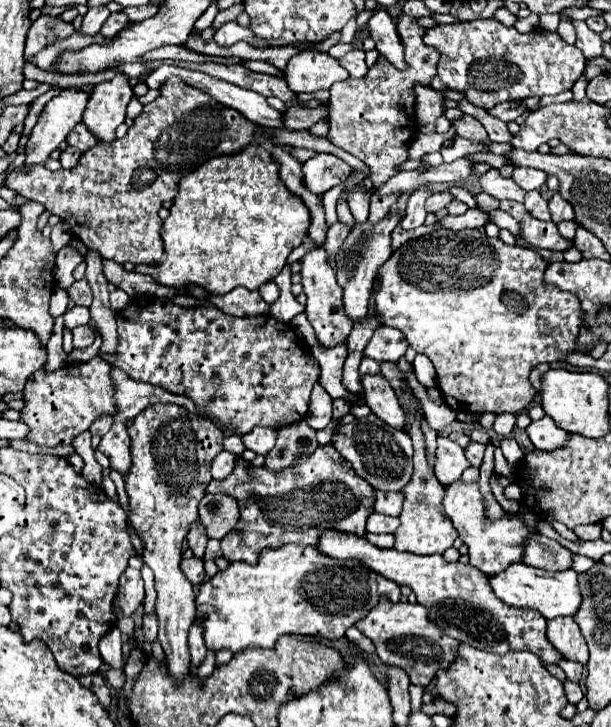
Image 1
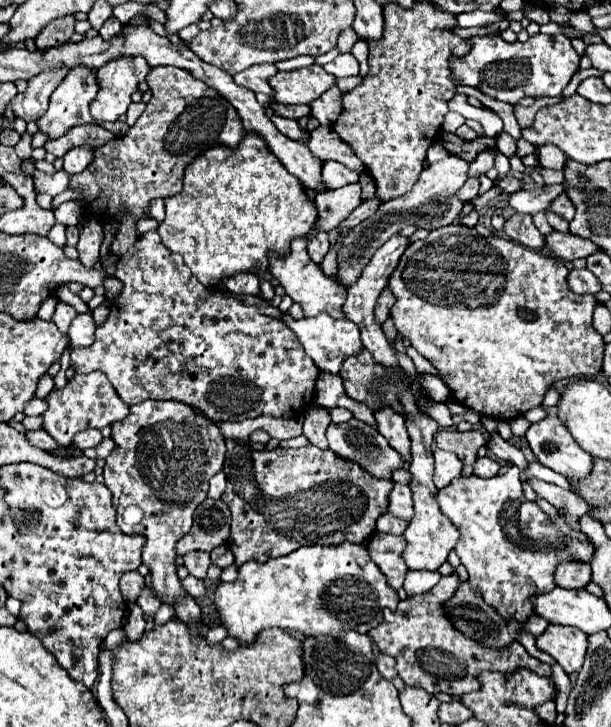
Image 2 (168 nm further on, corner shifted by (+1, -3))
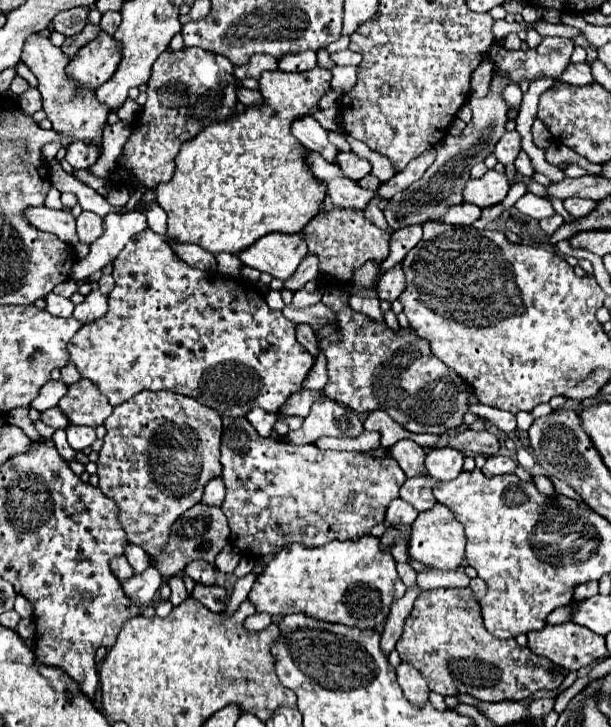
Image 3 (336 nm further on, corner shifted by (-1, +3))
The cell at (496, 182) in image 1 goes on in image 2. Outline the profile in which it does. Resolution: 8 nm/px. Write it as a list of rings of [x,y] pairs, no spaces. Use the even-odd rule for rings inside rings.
[[[563,184],[543,186],[543,188],[535,188],[535,190],[519,190],[509,196],[509,206],[515,212],[533,216],[537,212],[545,212],[551,206],[551,200],[555,200],[561,194],[565,194]]]

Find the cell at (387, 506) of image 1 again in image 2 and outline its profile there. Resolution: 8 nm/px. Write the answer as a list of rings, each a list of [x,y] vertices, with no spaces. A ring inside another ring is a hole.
[[[395,484],[391,496],[389,496],[391,504],[389,504],[389,512],[395,516],[401,516],[405,520],[411,520],[415,510],[413,510],[413,496],[411,496],[411,488],[403,486],[403,484]]]

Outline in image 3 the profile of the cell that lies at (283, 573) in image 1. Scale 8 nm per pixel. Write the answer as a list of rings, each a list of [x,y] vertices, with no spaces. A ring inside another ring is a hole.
[[[363,536],[359,540],[333,540],[319,548],[289,546],[257,576],[247,600],[257,612],[271,616],[305,614],[331,624],[349,628],[379,628],[389,616],[391,604],[405,594],[405,584],[395,572],[395,560],[379,550],[379,538]]]

